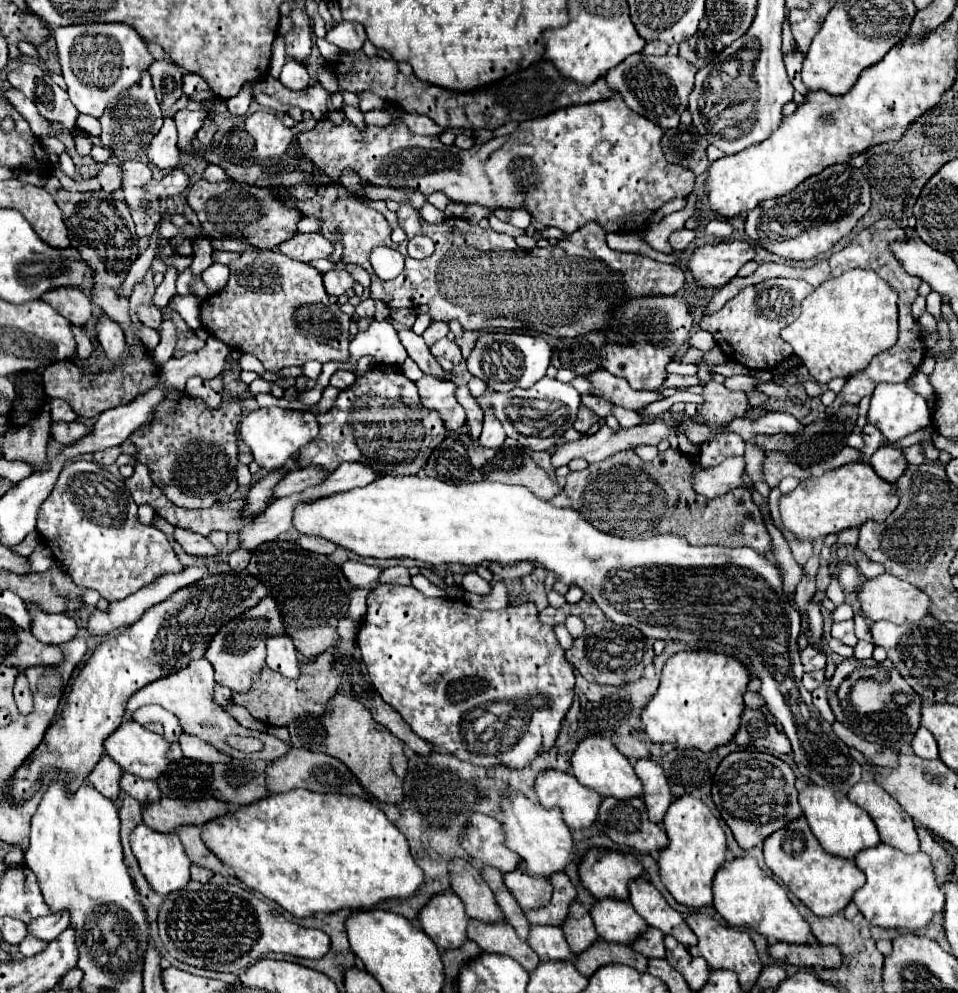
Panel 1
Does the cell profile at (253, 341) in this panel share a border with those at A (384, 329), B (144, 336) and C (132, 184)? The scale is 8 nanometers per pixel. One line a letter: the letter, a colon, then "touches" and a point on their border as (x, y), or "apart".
A: touches (340, 361)
B: apart
C: apart

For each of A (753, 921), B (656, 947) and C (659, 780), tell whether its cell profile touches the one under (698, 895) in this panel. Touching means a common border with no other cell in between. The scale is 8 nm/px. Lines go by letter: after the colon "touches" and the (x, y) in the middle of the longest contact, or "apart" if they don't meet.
A: touches (712, 881)
B: apart
C: touches (666, 811)

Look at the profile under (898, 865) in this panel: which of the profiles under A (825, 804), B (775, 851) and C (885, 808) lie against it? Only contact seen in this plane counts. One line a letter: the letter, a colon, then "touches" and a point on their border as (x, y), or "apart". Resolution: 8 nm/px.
A: touches (866, 848)
B: touches (864, 874)
C: touches (899, 848)

